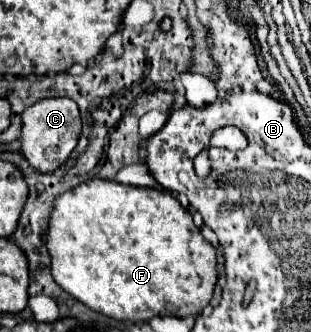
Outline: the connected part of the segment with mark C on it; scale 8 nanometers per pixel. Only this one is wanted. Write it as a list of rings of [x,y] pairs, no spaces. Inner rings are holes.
[[[47,97],[31,107],[27,107],[21,115],[21,155],[27,163],[39,173],[51,173],[61,167],[69,153],[75,149],[81,135],[81,117],[77,111],[77,103],[61,97]]]

